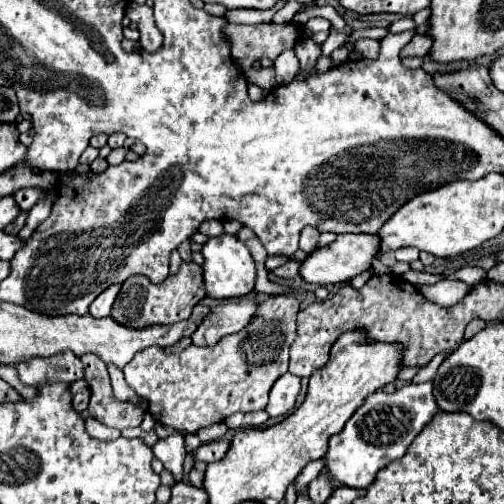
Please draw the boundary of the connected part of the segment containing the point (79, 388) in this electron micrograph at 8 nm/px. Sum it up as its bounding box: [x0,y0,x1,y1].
[71,380,89,412]

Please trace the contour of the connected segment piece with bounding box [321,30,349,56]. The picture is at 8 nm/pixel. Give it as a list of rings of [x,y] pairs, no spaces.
[[[329,32],[329,38],[321,44],[321,56],[329,56],[333,50],[337,50],[339,46],[343,46],[345,44],[345,40],[347,40],[347,36],[349,34],[341,34],[341,32]]]

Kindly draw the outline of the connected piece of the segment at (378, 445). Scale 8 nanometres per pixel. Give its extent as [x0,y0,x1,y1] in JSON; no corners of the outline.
[323,384,437,488]

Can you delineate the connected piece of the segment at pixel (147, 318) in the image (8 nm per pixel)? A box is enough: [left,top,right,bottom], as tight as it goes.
[111,262,201,328]

